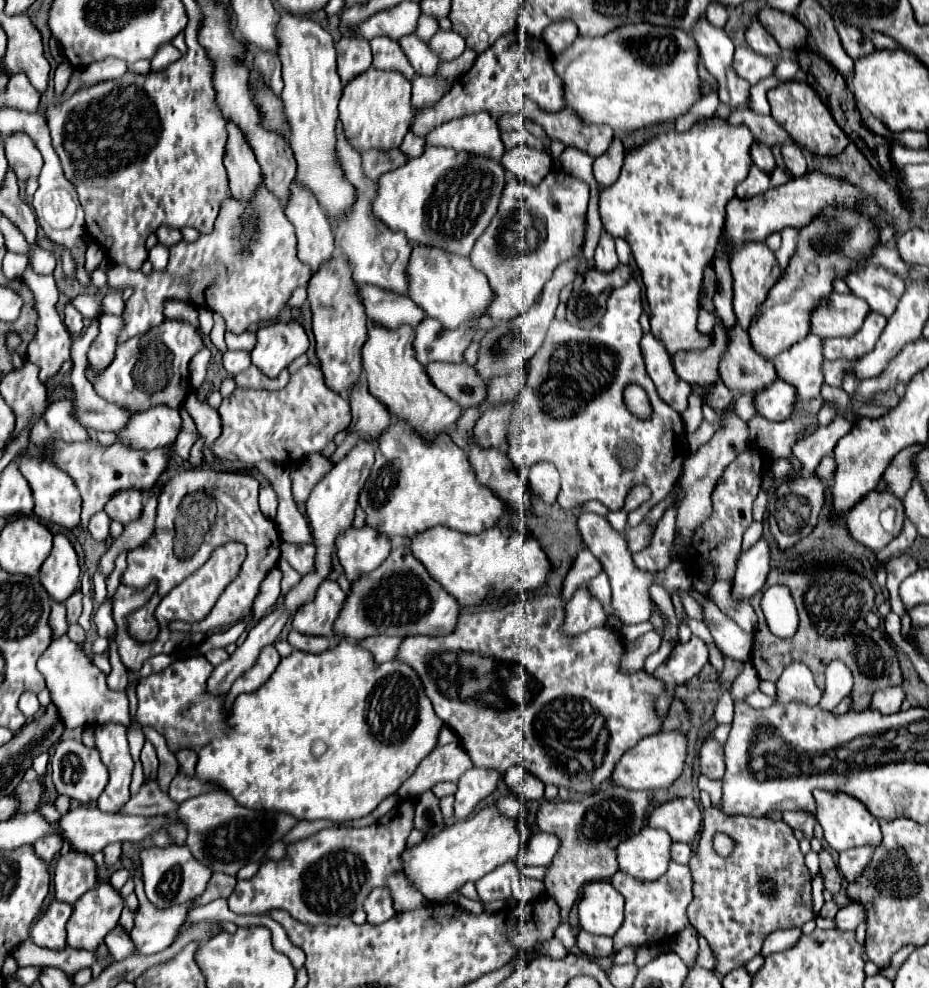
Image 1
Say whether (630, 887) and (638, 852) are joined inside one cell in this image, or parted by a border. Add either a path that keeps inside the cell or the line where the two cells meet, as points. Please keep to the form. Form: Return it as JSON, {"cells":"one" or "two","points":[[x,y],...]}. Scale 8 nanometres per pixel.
{"cells":"two","points":[[618,870],[630,873],[630,876],[638,877],[638,880],[656,881],[666,873],[672,862]]}

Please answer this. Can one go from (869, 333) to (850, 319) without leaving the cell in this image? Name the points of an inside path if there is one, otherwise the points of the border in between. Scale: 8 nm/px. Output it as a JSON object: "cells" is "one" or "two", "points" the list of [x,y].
{"cells":"two","points":[[824,340],[828,338],[853,337],[861,329],[867,315],[871,311]]}

